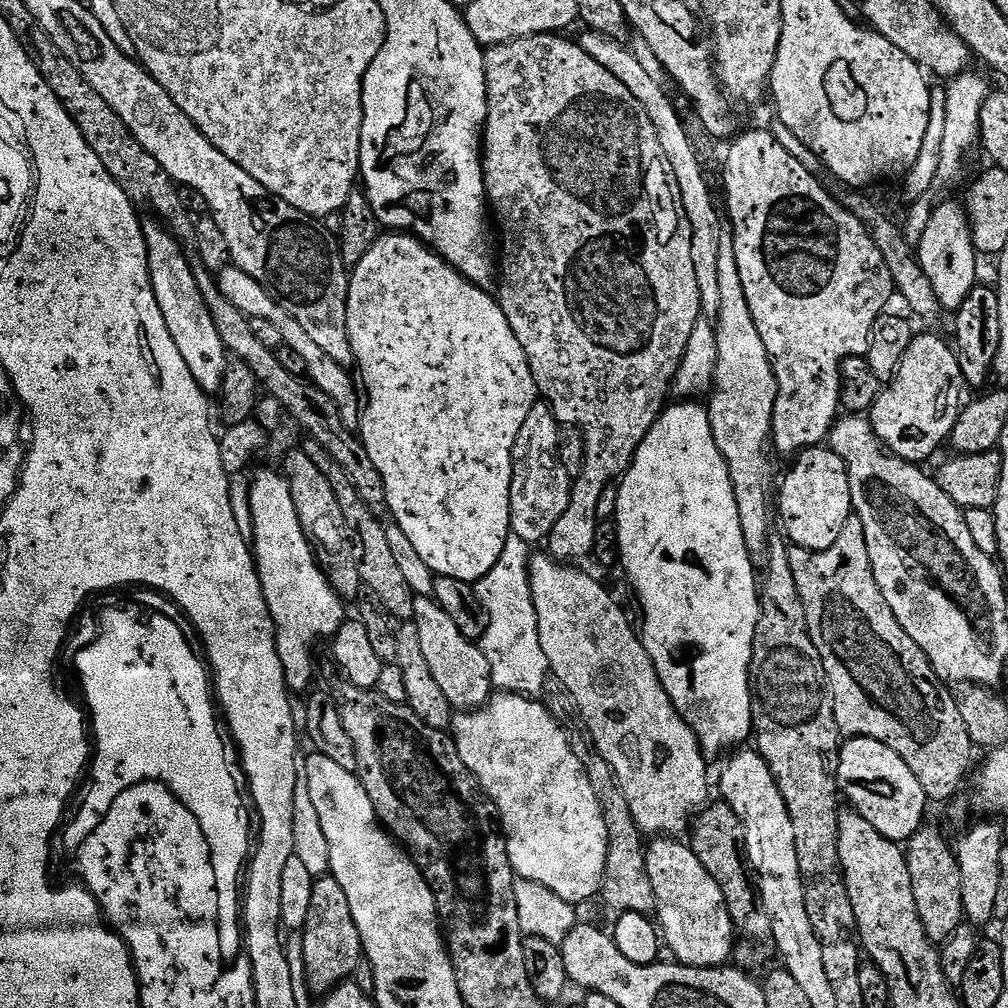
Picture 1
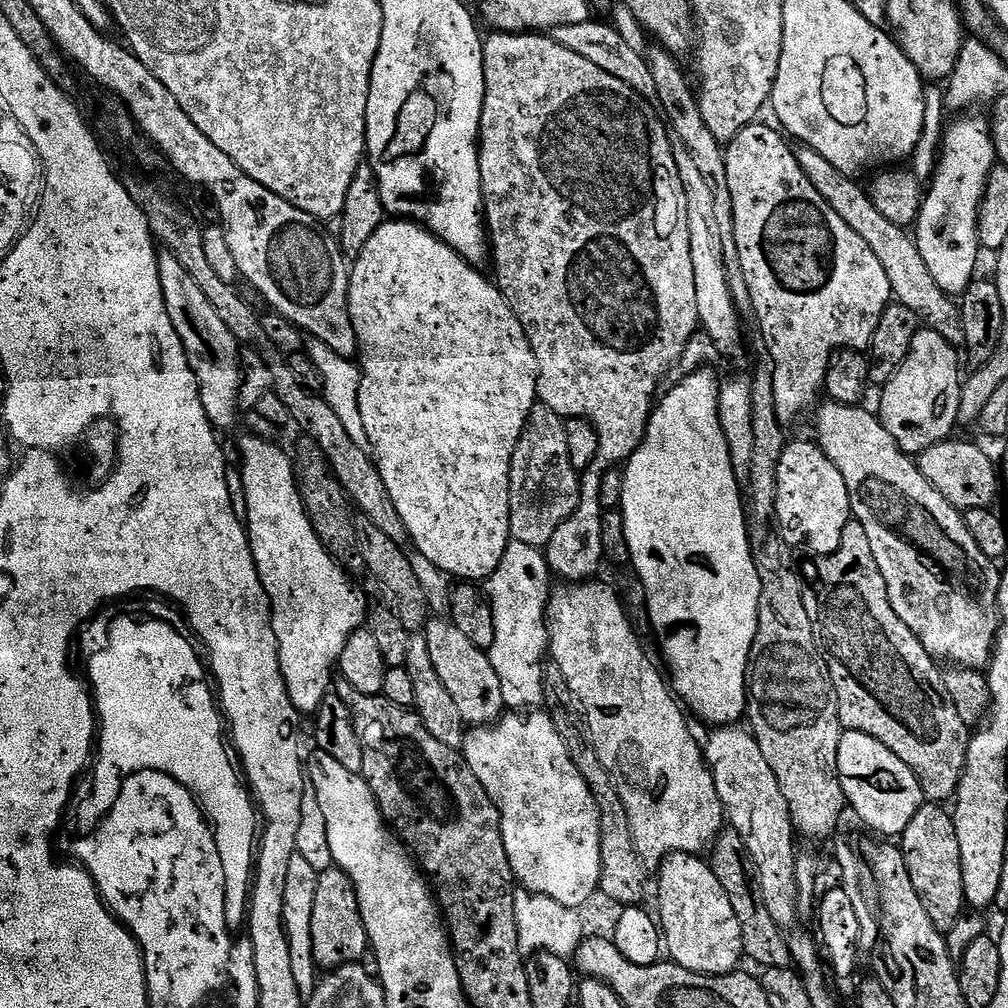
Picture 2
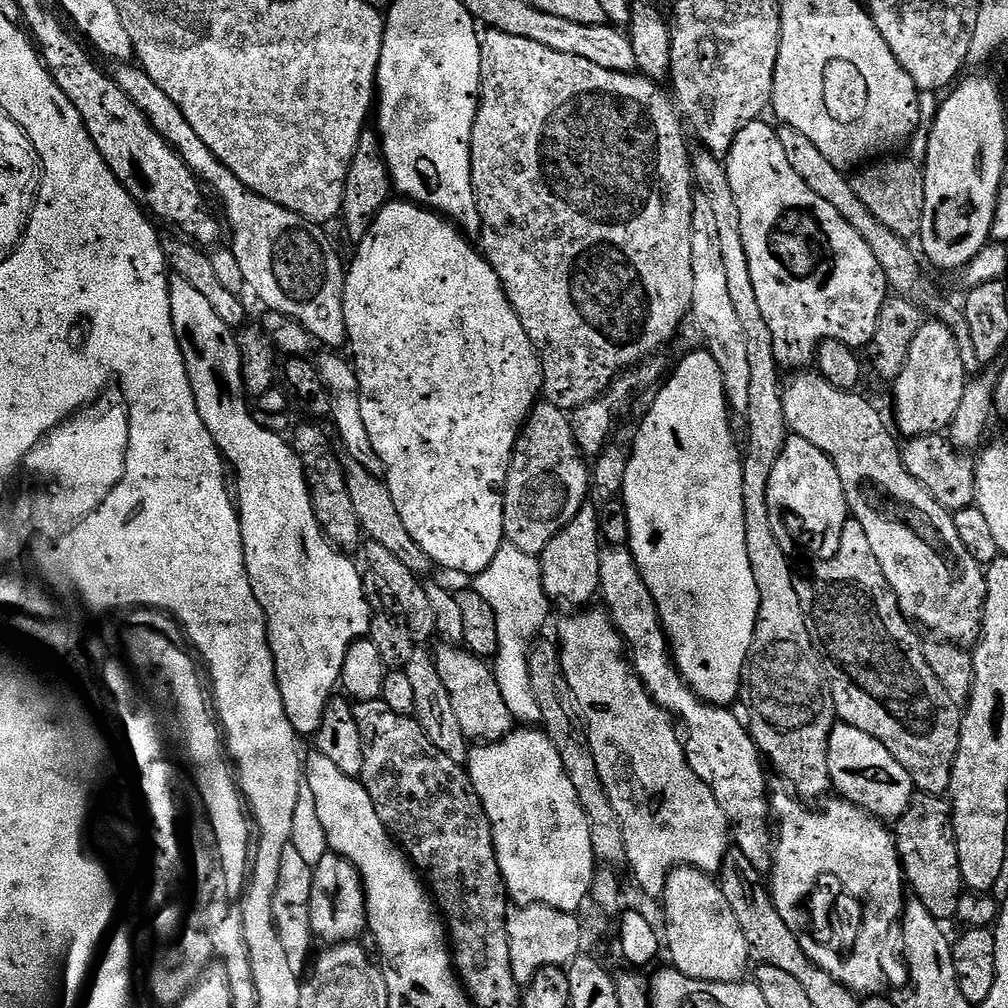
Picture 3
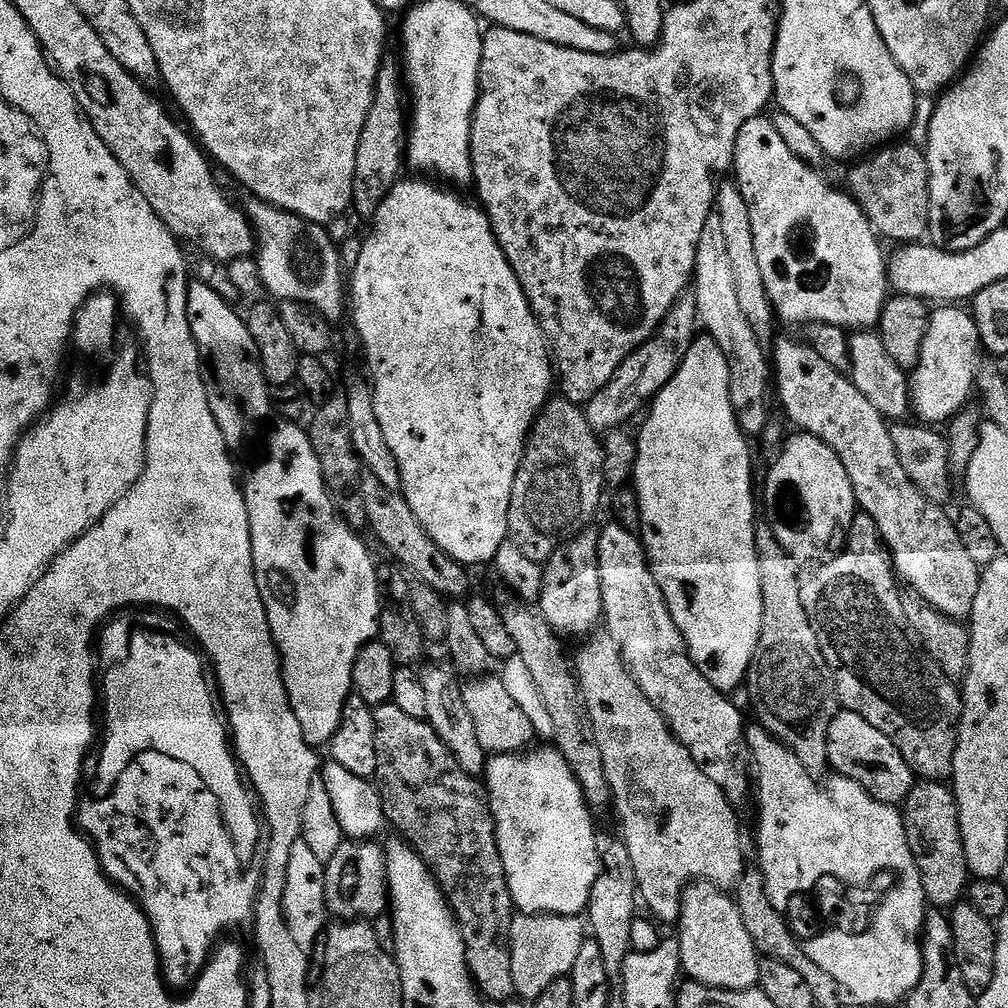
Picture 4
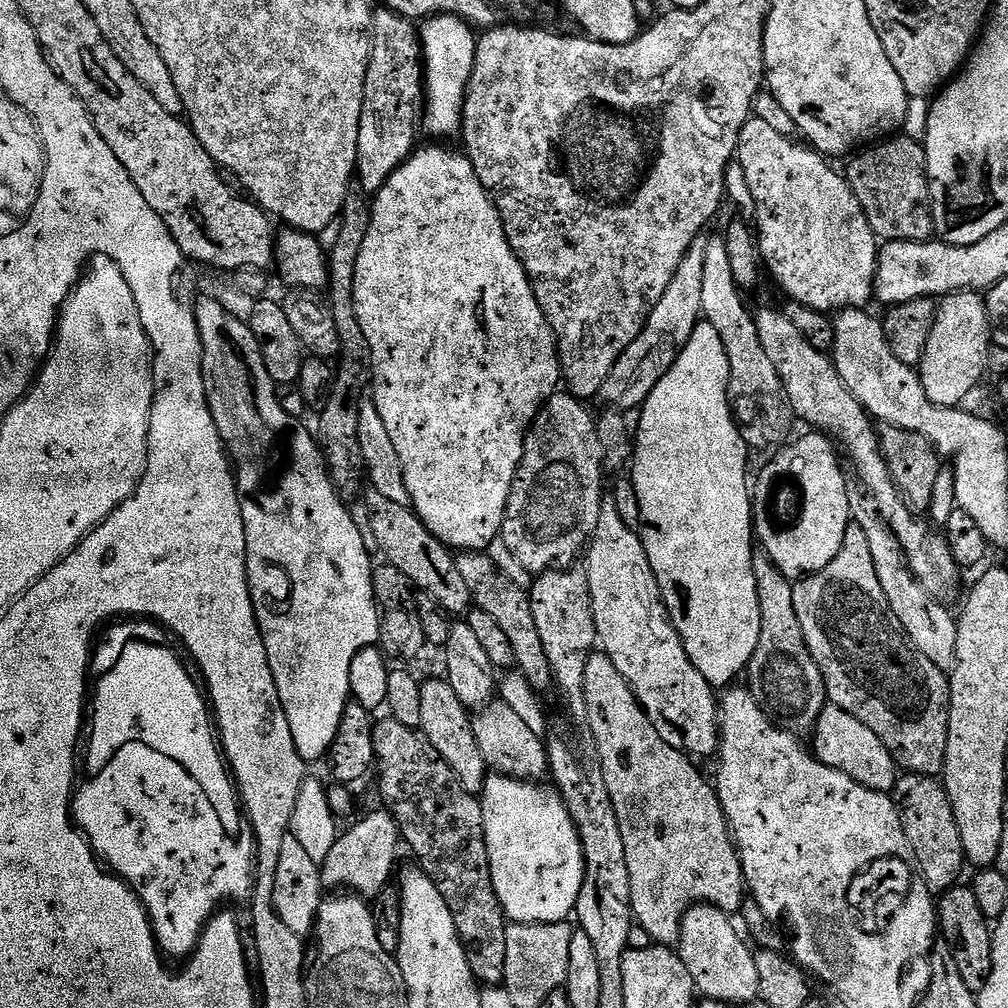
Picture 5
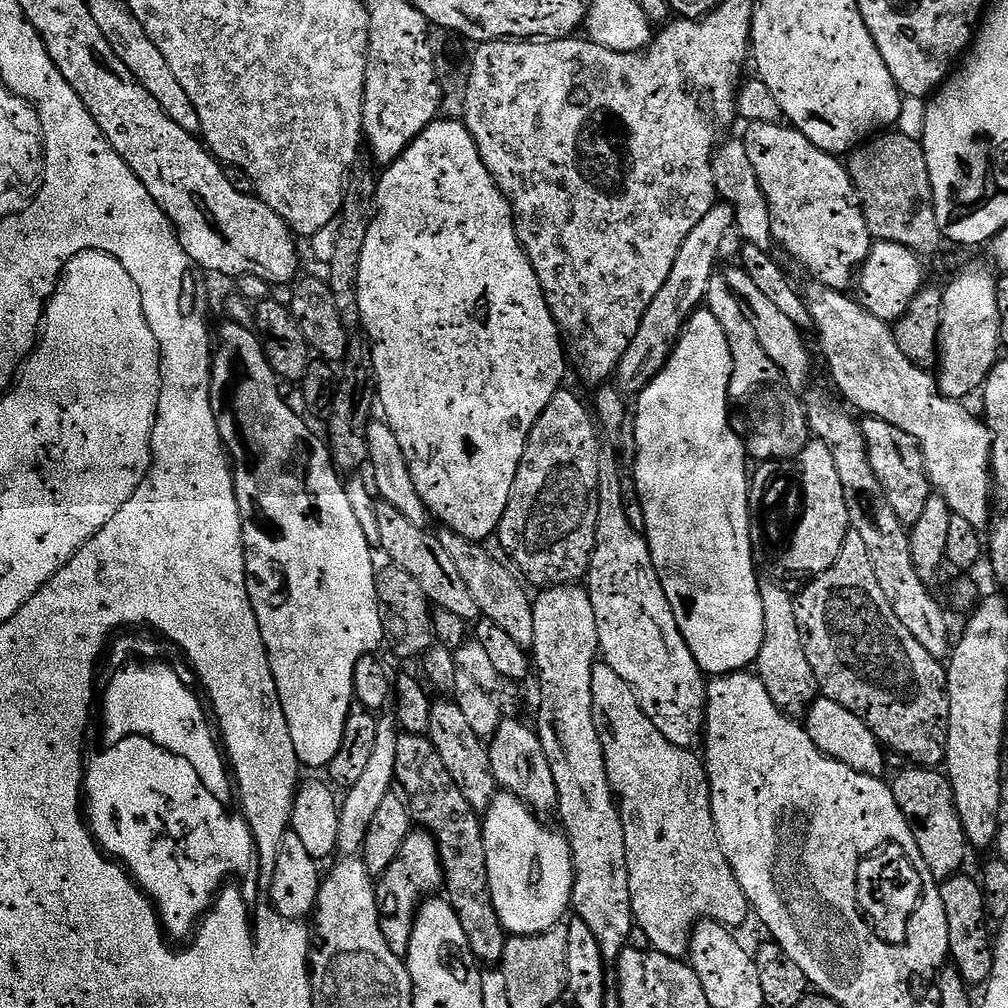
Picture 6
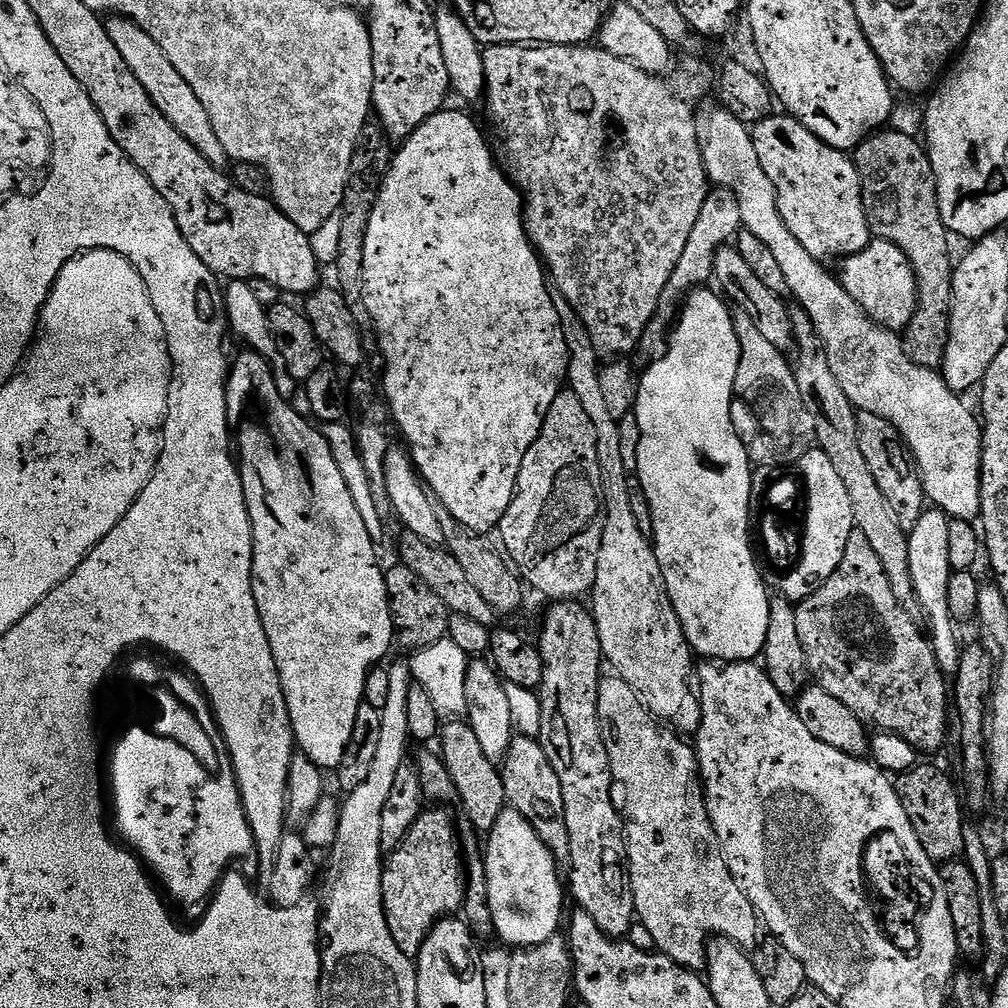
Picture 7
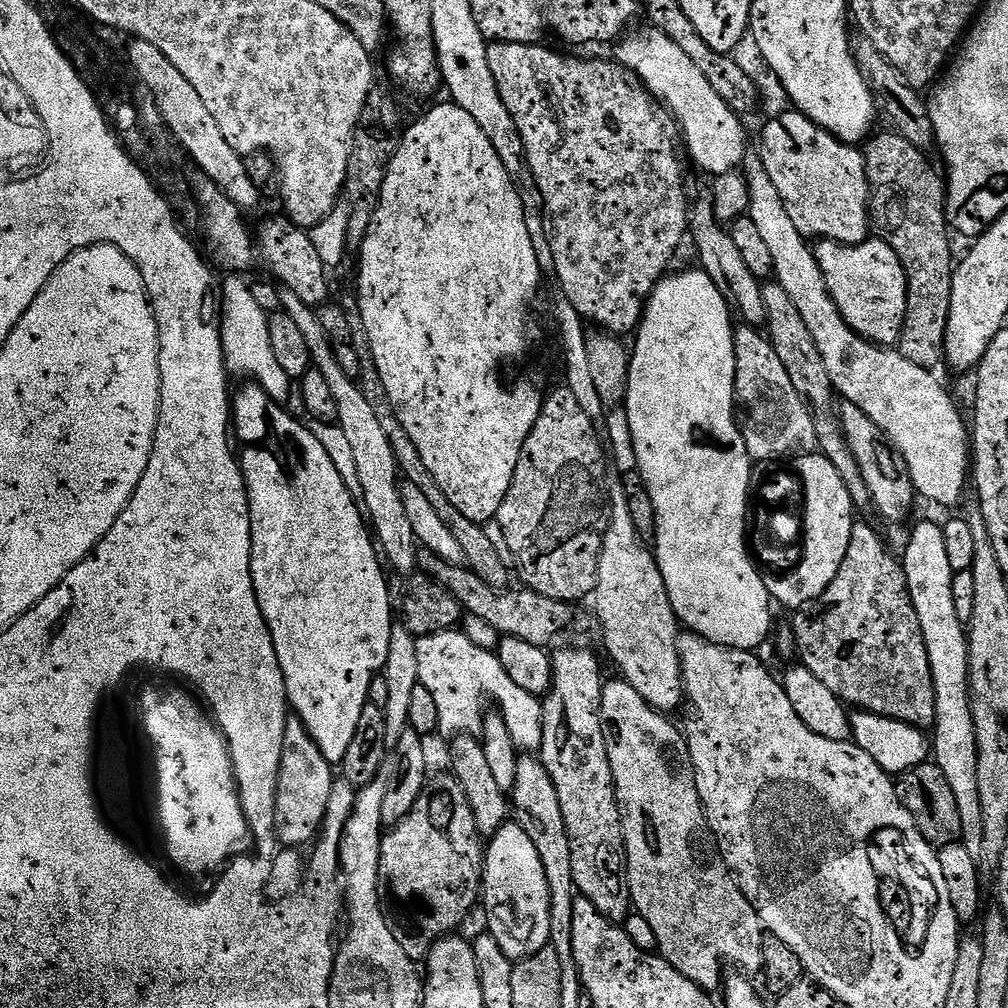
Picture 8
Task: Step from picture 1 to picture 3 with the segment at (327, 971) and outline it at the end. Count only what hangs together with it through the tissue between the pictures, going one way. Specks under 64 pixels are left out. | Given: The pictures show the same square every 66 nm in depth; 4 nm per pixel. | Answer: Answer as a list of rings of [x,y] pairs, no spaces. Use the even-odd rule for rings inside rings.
[[[326,855],[316,867],[313,874],[312,896],[312,931],[325,941],[325,945],[351,944],[361,939],[360,935],[368,932],[368,899],[364,893],[364,879],[355,865],[344,856]]]

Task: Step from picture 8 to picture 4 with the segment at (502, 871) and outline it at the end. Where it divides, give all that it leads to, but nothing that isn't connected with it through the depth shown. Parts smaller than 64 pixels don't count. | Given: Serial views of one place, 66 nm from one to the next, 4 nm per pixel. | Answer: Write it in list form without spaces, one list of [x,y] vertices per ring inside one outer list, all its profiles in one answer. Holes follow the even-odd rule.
[[[555,747],[540,748],[537,752],[533,750],[525,751],[523,754],[513,754],[510,756],[492,756],[487,761],[482,773],[482,784],[488,787],[486,792],[486,803],[488,811],[492,817],[494,833],[496,838],[496,849],[500,852],[500,861],[504,867],[504,877],[508,880],[508,893],[512,896],[513,905],[521,913],[529,916],[580,916],[587,909],[590,890],[594,882],[600,877],[602,865],[600,865],[600,854],[596,850],[596,834],[592,830],[592,816],[587,804],[584,803],[584,791],[576,781],[576,776],[572,772],[572,767],[562,758],[562,754],[557,752]]]

